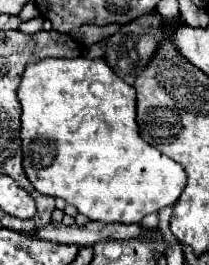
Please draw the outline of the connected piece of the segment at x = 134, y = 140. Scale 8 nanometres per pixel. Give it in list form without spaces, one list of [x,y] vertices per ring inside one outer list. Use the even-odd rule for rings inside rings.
[[[49,58],[29,64],[21,76],[17,98],[23,108],[23,168],[29,182],[41,194],[61,196],[89,220],[123,224],[141,222],[143,216],[173,204],[181,196],[187,182],[185,170],[139,136],[135,88],[125,84],[109,68],[105,58]]]

